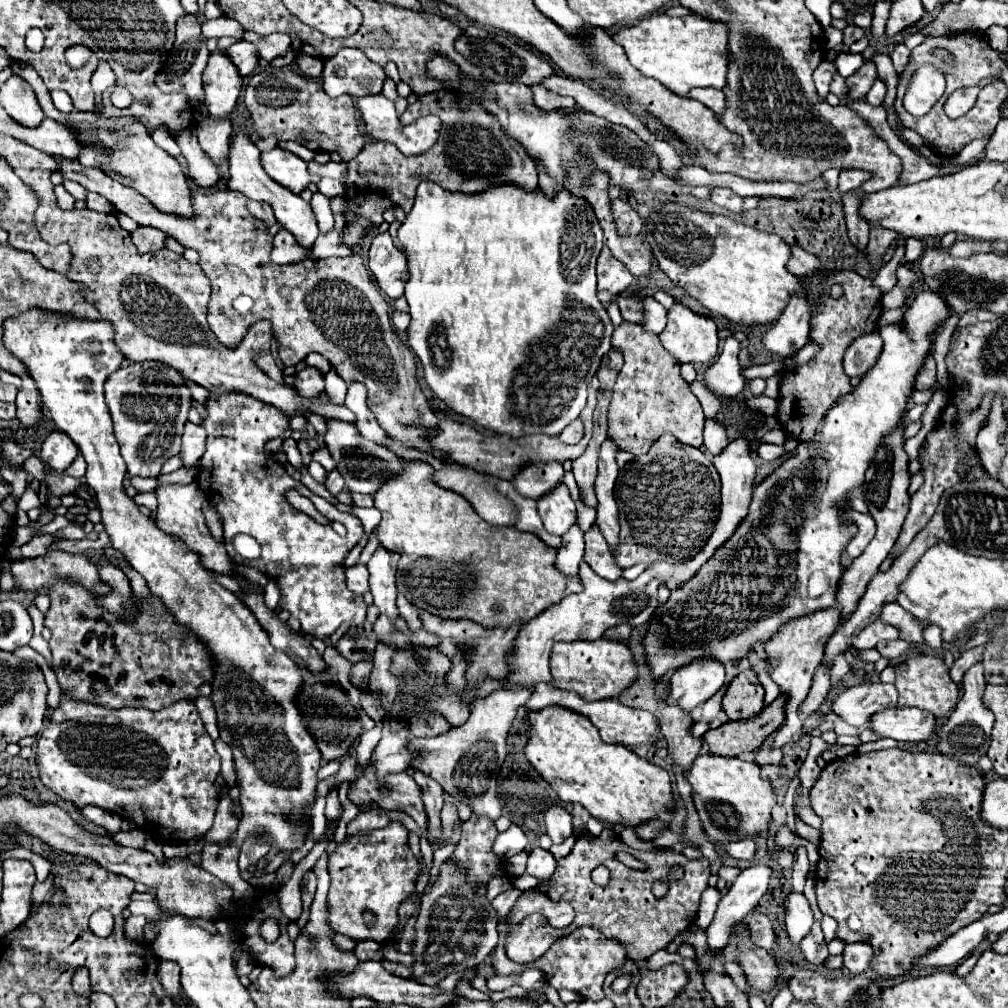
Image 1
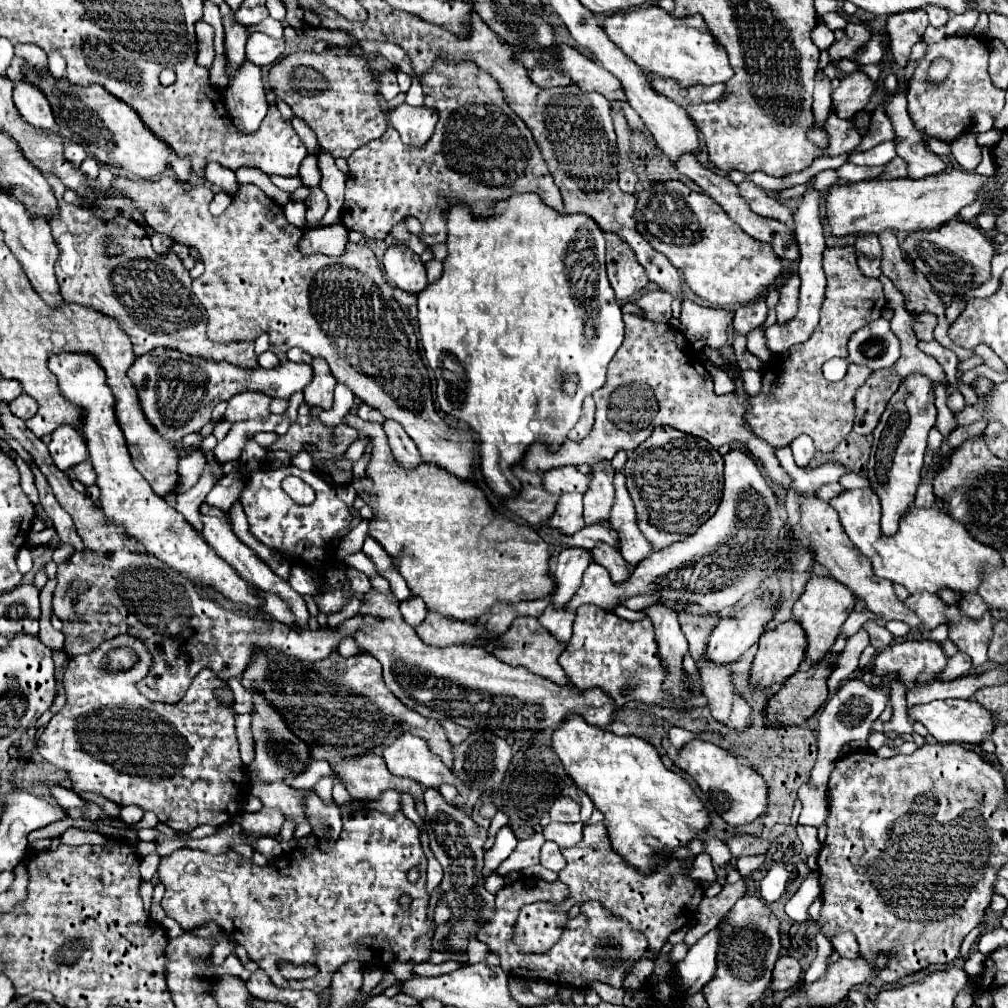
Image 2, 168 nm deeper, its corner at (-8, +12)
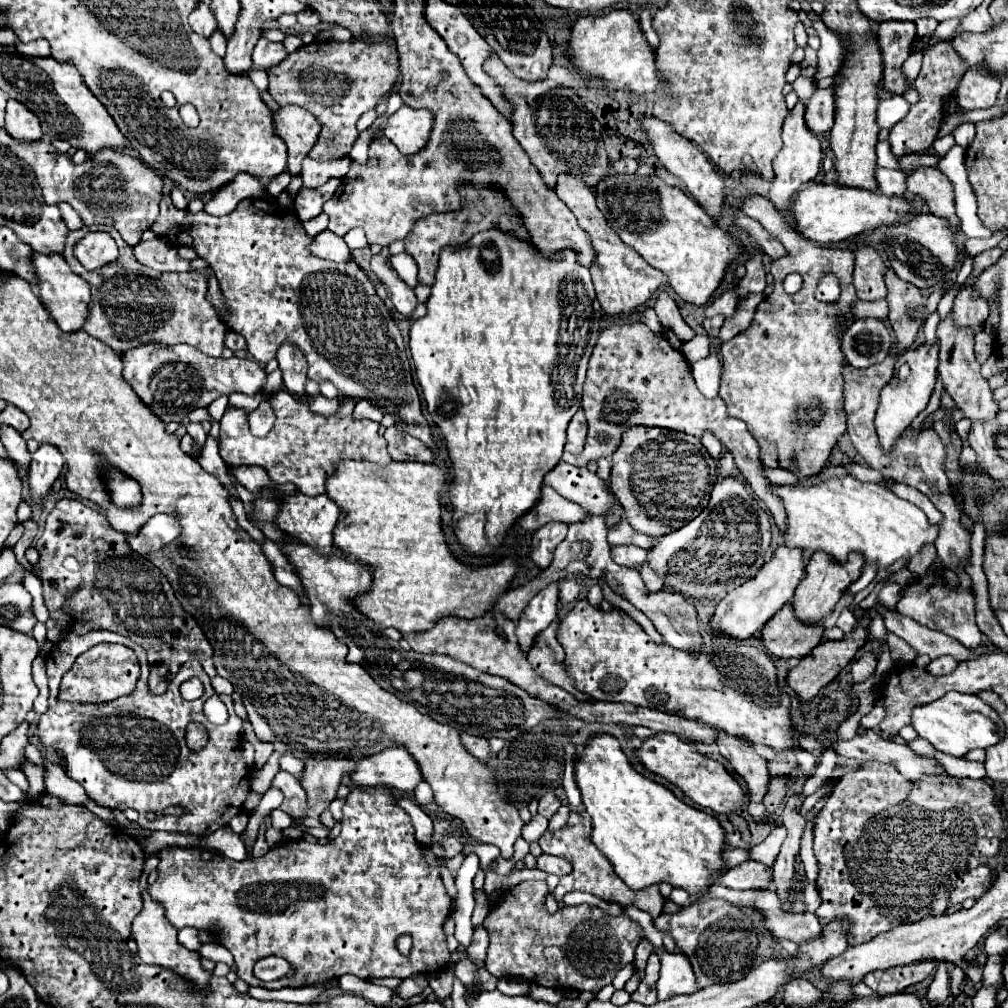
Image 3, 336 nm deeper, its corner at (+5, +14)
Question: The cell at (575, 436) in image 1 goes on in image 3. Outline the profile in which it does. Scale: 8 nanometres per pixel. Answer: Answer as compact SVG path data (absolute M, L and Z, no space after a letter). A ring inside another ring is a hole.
M583 408L577 410L577 414L571 418L567 426L567 442L565 442L565 452L579 454L585 444L585 434L587 434L587 420Z

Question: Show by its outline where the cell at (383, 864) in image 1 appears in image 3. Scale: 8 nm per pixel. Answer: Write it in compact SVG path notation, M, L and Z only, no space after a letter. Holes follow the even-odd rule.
M351 788L349 796L347 796L347 802L343 806L343 820L341 820L341 834L333 840L329 840L327 844L311 844L311 842L305 842L305 840L281 840L279 844L275 844L265 856L261 858L245 858L241 862L237 860L231 860L219 852L211 852L207 848L181 848L181 846L165 846L161 852L159 852L159 866L157 866L157 880L149 886L149 894L155 902L159 902L163 908L165 908L165 918L177 928L185 928L185 926L193 926L193 928L199 928L199 930L207 930L211 934L215 934L215 938L219 938L219 942L233 954L235 958L235 966L237 966L237 976L241 980L245 980L249 986L261 986L261 988L269 988L269 990L279 990L279 988L285 988L285 986L307 986L307 984L319 984L319 982L325 982L325 980L335 980L343 974L355 974L359 978L365 978L365 980L373 980L373 978L383 978L383 976L397 976L397 978L409 978L413 974L435 974L439 972L447 962L449 962L449 950L447 950L447 942L445 942L445 934L443 934L443 922L447 920L449 912L451 912L451 898L449 894L445 892L445 886L441 882L441 876L437 872L437 868L429 866L423 862L421 858L421 850L415 842L415 828L411 826L411 820L409 816L395 806L395 794L391 790L385 790L385 788ZM401 934L411 934L413 936L413 950L409 956L403 956L399 954L397 946L395 946L395 940L397 936ZM265 956L281 956L285 958L287 962L291 962L297 972L295 976L291 978L281 978L281 980L275 980L275 982L263 982L263 980L257 980L253 976L253 966L259 958L265 958Z

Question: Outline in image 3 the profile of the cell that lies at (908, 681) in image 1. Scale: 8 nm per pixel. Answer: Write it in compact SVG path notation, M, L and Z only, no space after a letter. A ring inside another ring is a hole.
M865 652L861 658L857 658L857 660L853 662L853 668L851 668L853 682L859 684L861 680L871 678L873 672L875 672L877 660L879 660L879 652Z

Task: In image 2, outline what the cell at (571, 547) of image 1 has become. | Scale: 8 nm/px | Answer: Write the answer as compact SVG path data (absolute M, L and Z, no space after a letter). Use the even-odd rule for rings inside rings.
M566 548L560 552L558 562L556 562L556 592L552 596L552 606L554 608L562 608L570 596L576 594L580 582L582 582L582 574L586 570L586 566L590 564L588 560L588 550L582 548Z

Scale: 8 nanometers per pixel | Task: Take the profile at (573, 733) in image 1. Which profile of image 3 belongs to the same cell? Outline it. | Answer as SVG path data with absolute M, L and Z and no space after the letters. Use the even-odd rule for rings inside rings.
M593 734L583 754L575 756L573 762L575 768L575 780L583 796L585 810L589 812L593 820L593 844L613 862L615 874L633 890L641 890L649 884L657 882L669 882L673 886L685 888L691 896L699 898L705 894L705 890L717 882L719 870L723 868L721 850L725 842L725 832L719 826L719 822L701 810L695 810L693 806L687 806L683 800L679 800L669 788L663 784L657 784L649 780L647 776L639 774L633 764L629 762L627 754L623 752L619 740L611 734Z

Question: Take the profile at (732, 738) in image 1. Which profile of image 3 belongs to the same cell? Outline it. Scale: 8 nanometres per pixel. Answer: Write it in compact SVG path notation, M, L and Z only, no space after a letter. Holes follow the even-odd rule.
M865 614L865 618L859 622L859 626L857 626L855 632L845 634L845 638L839 640L839 642L827 640L827 642L815 646L815 650L813 650L809 656L801 658L799 664L789 670L789 674L787 674L787 686L797 692L799 702L811 700L825 684L829 684L829 682L839 674L841 664L845 666L849 660L853 660L853 656L857 654L857 650L859 650L859 648L865 644L865 640L867 640L867 624L869 624L869 616Z

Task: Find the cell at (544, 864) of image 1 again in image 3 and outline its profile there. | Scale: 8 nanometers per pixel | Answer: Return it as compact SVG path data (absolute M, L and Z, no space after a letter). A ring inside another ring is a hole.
M541 854L541 856L537 858L537 868L543 870L543 872L557 874L557 876L563 876L563 874L571 872L571 864L569 864L565 858L549 856L549 854Z

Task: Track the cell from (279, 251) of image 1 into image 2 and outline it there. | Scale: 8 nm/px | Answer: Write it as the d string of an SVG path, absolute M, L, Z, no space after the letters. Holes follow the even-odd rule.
M334 224L326 228L304 230L300 248L306 254L340 256L342 252L346 252L346 244L348 244L348 230L342 228L342 224Z

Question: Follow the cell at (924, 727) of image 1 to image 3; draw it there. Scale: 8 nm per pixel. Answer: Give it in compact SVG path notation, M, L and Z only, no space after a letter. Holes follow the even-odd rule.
M949 692L935 702L913 708L911 726L921 738L929 740L937 750L949 756L965 756L973 748L989 748L1001 740L1005 730L1001 718L989 704L977 696L961 692Z

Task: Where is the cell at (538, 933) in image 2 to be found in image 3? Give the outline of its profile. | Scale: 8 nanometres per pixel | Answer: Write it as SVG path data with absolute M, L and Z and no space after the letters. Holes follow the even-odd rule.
M573 812L571 822L557 832L547 830L539 840L539 846L543 848L543 852L561 856L561 858L569 860L573 866L573 870L569 874L561 876L561 882L551 893L557 902L562 901L563 894L571 892L571 890L581 890L581 892L593 894L605 902L617 902L621 906L635 906L639 910L649 912L653 918L661 916L665 898L661 896L659 886L647 886L645 890L629 890L629 886L625 886L625 882L621 882L621 878L613 872L613 866L609 864L609 860L591 842L591 818L587 814Z

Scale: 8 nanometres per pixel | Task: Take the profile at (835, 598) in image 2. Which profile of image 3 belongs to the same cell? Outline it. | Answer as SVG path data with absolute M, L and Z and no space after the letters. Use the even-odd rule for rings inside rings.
M823 550L813 552L809 564L805 566L805 576L799 582L795 596L793 596L793 602L791 602L795 616L805 624L819 624L825 616L829 616L833 612L835 604L845 594L845 590L853 584L853 580L857 580L861 576L861 568L863 568L863 558L859 554L851 554L847 562L837 564Z

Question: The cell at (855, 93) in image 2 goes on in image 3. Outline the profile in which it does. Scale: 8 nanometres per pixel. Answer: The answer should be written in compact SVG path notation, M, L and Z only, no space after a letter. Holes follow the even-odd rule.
M833 86L817 88L805 106L807 106L805 122L807 122L809 130L813 130L815 134L829 132L833 126L833 118L835 118Z

